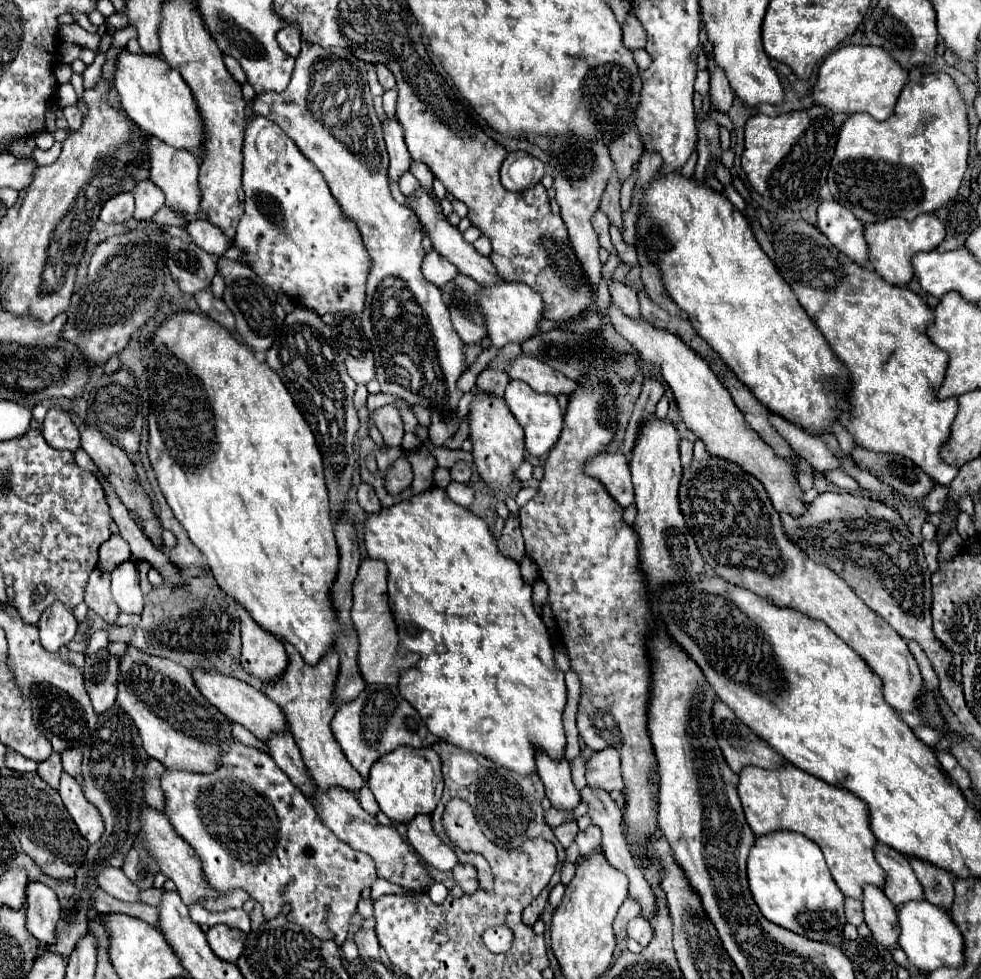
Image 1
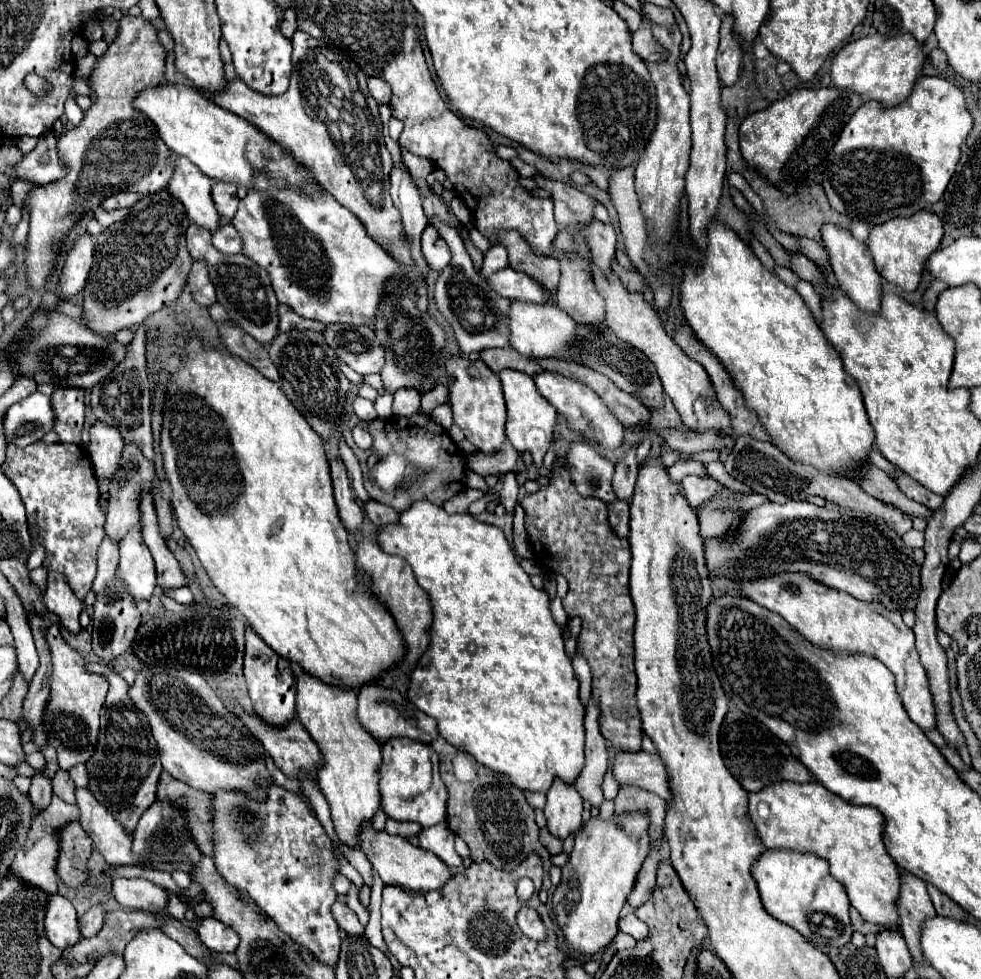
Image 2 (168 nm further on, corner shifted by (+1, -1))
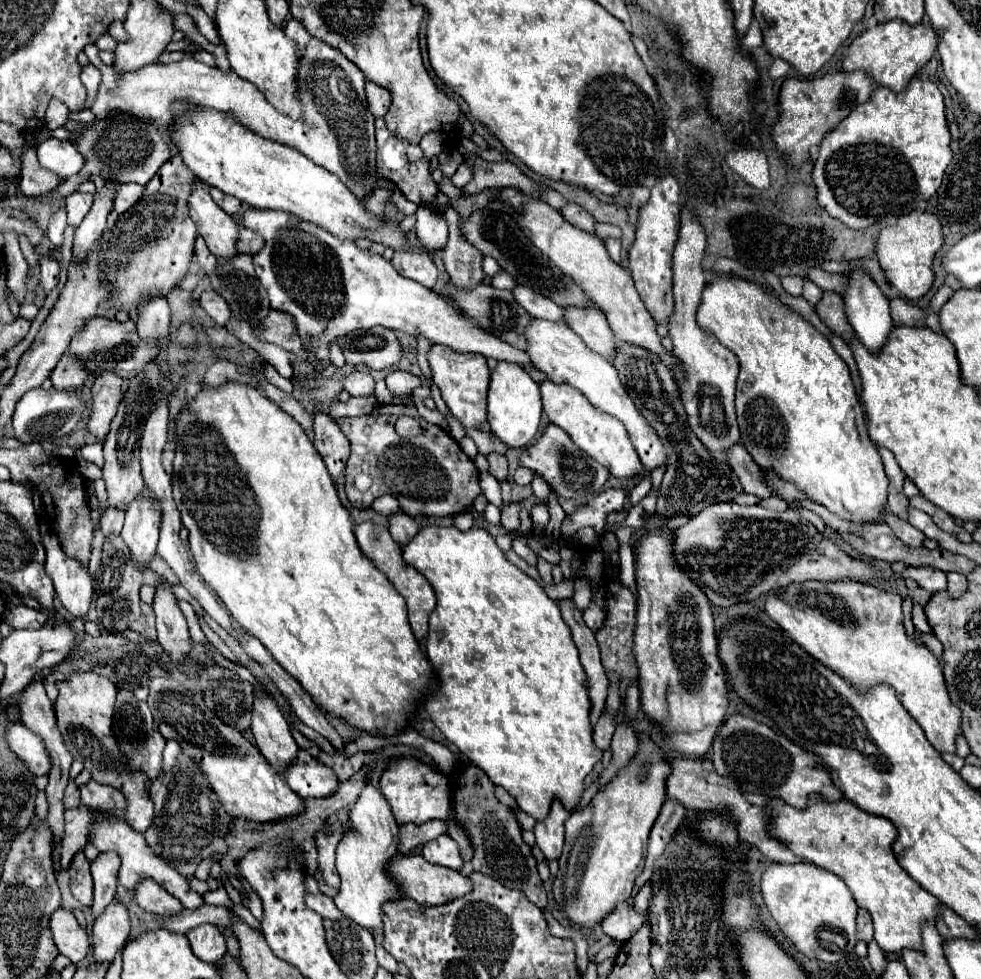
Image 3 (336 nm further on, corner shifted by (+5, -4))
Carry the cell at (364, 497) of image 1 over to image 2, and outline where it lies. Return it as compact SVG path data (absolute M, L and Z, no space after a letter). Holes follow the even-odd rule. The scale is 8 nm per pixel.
M369 501L365 503L365 509L367 509L367 515L369 519L373 521L373 525L377 527L385 527L385 525L391 525L399 519L399 513L393 509L393 507L387 507L387 505L381 505L377 501Z

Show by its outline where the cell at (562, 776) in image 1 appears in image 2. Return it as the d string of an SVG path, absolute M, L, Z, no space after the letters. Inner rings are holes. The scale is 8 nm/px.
M555 779L551 789L547 791L547 803L543 813L547 819L549 833L553 837L565 839L583 823L583 799L573 785L565 785L561 779Z

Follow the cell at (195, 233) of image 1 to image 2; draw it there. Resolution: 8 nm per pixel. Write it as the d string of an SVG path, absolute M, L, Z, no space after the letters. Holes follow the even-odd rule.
M223 225L223 229L213 233L213 245L225 255L241 253L241 235L233 225Z

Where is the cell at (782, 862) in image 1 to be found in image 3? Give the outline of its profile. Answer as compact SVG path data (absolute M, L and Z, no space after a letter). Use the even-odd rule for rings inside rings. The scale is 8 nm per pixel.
M773 862L761 878L761 894L781 932L809 958L839 962L855 948L857 904L847 884L833 872L821 870L809 862L781 864Z

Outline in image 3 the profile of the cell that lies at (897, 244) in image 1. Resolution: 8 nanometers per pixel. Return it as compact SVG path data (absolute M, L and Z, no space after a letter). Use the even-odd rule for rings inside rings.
M909 212L901 216L893 226L887 226L879 232L877 244L875 244L875 254L877 260L889 280L889 284L905 298L917 300L921 298L933 284L933 270L931 262L935 252L943 244L943 232L941 232L941 222L935 214L929 212Z

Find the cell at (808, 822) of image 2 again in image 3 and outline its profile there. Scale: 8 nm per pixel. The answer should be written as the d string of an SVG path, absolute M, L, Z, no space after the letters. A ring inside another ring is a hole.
M819 794L809 796L809 804L805 810L797 810L795 806L785 804L783 800L775 798L769 802L769 834L771 834L771 838L777 838L781 844L789 846L789 850L795 856L799 856L799 858L803 858L803 860L807 860L807 862L811 862L823 870L829 870L829 872L833 872L845 880L845 884L849 886L857 906L869 910L873 924L875 924L875 940L877 940L881 950L901 952L903 948L921 946L921 936L919 936L921 934L921 922L923 920L935 920L937 898L933 894L929 894L925 888L921 888L895 860L891 846L897 838L897 830L889 820L885 820L881 816L867 814L847 800L827 802Z

